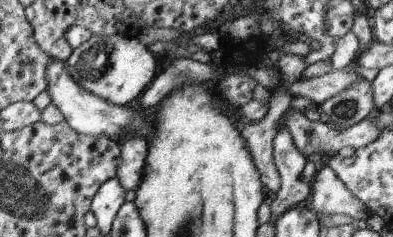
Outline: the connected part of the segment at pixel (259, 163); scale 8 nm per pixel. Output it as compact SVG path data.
M272 90L272 104L268 112L258 122L246 122L238 119L234 128L238 128L250 158L259 172L260 182L266 194L273 197L280 188L280 176L272 162L271 144L277 132L278 119L290 106L290 96L284 90Z

